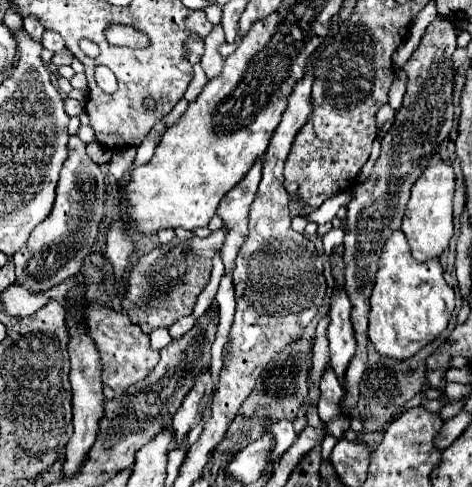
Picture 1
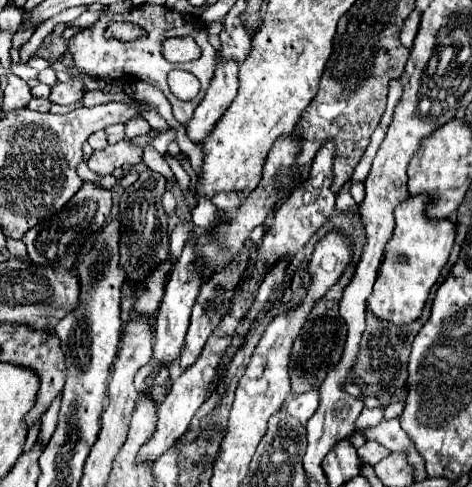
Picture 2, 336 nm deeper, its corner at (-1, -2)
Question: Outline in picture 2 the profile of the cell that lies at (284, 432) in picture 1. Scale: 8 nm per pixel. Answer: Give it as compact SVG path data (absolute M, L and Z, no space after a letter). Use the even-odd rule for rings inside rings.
M308 391L308 393L302 393L302 395L296 395L296 397L290 397L286 403L284 403L284 409L296 417L302 425L314 415L318 407L318 391Z

